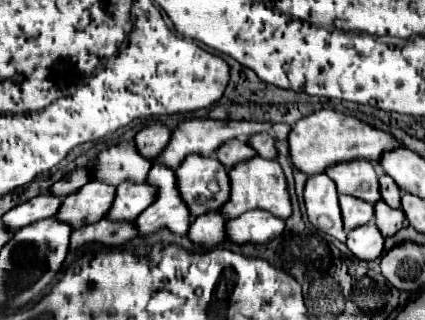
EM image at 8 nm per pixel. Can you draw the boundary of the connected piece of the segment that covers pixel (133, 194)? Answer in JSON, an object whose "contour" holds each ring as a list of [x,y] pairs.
{"contour":[[[120,184],[116,188],[116,198],[106,214],[106,218],[118,222],[118,220],[136,220],[138,214],[142,214],[154,200],[158,190],[148,184]]]}

